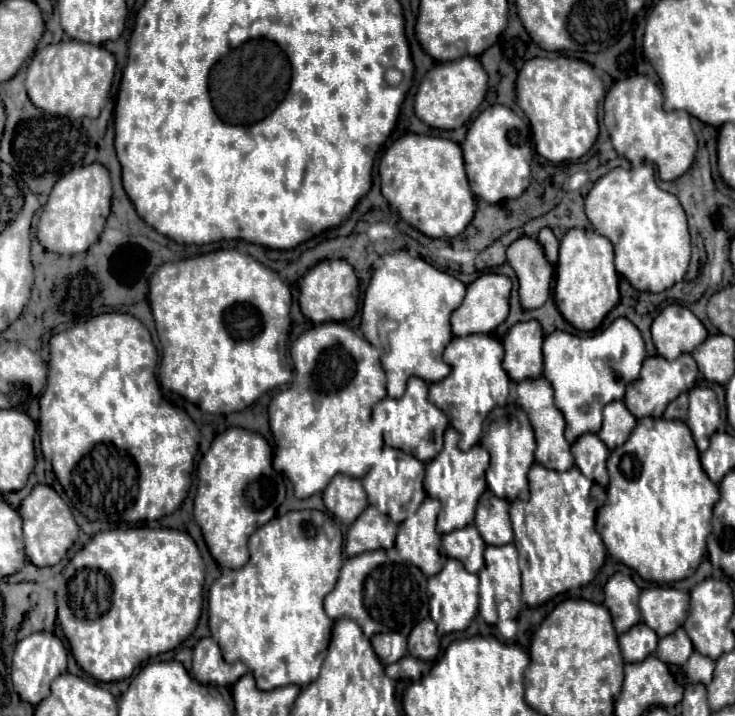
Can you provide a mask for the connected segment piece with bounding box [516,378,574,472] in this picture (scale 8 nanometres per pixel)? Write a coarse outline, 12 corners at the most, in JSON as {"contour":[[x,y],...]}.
{"contour":[[544,378],[518,384],[536,432],[536,462],[558,472],[574,466]]}

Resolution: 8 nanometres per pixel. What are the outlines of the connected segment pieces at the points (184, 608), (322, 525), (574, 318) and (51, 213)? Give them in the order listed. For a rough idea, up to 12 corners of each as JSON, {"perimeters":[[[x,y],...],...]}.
{"perimeters":[[[98,532],[64,568],[78,666],[130,678],[202,612],[188,532]],[[320,510],[276,516],[208,592],[260,690],[319,676],[342,566]],[[572,228],[560,240],[554,300],[576,330],[618,304],[608,238]],[[110,174],[62,176],[36,232],[44,250],[86,252],[110,214]]]}

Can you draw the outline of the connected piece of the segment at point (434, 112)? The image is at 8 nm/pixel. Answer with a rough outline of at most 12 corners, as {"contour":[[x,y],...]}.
{"contour":[[478,58],[436,64],[414,112],[438,130],[462,128],[484,100]]}

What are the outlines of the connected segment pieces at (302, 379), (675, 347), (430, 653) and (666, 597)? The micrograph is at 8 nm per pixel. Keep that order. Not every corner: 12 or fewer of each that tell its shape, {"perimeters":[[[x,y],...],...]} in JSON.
{"perimeters":[[[343,322],[290,348],[268,406],[296,498],[362,478],[384,440],[380,348]],[[666,306],[652,324],[660,356],[676,360],[706,340],[684,306]],[[426,618],[408,636],[408,654],[432,660],[440,652],[436,624]],[[646,588],[640,614],[660,638],[688,616],[688,592]]]}

